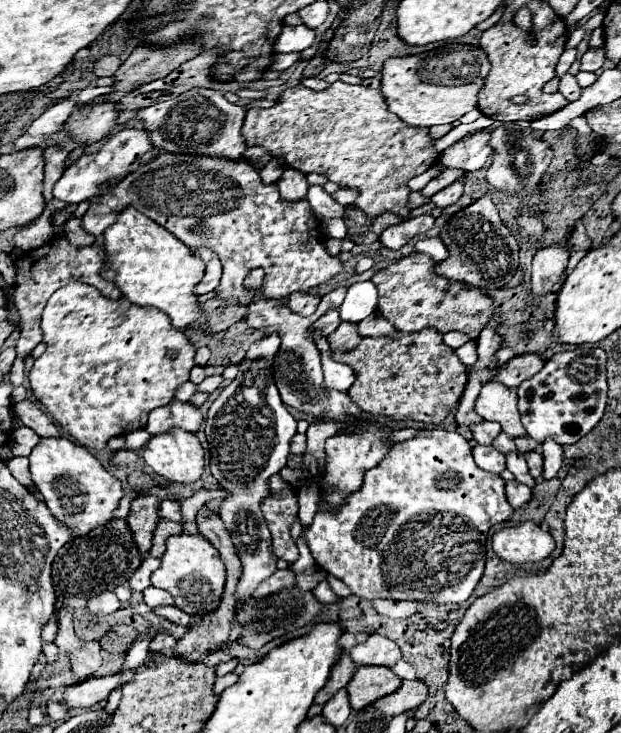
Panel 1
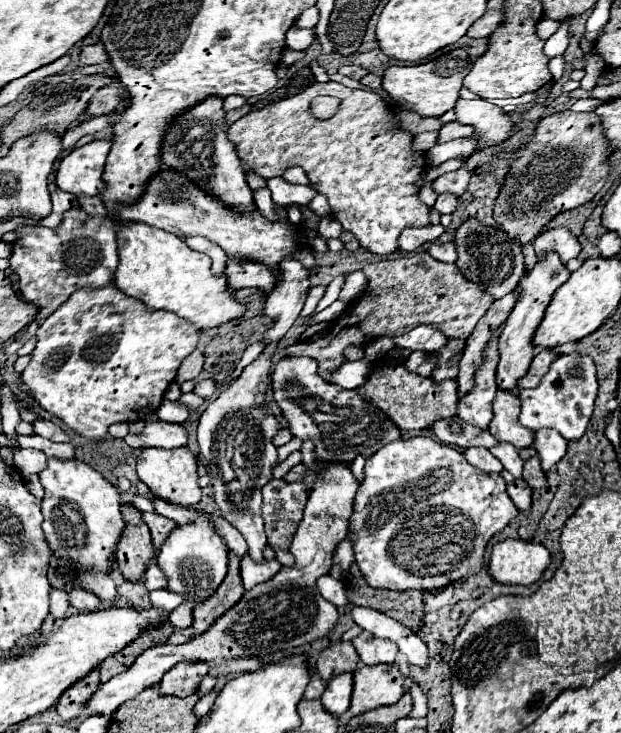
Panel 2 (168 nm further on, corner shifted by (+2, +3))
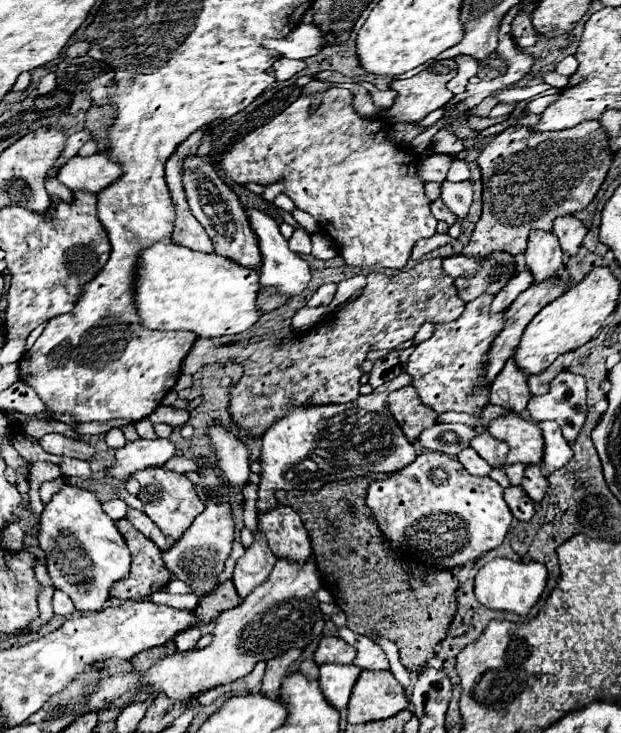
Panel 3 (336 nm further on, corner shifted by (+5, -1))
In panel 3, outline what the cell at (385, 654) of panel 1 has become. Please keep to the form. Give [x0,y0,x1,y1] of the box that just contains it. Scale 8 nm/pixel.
[339,628,389,670]

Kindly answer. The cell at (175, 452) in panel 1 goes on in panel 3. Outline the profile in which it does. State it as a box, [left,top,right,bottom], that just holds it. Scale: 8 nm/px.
[133,468,203,540]

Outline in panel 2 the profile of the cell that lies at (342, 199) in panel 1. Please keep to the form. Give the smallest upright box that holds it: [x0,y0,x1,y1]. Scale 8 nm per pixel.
[308,194,330,218]

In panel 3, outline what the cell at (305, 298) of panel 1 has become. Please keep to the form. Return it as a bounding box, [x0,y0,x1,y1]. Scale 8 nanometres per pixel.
[307,284,335,308]

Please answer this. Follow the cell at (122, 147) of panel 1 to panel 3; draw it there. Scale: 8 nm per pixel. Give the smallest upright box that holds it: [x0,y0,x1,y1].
[57,152,121,194]

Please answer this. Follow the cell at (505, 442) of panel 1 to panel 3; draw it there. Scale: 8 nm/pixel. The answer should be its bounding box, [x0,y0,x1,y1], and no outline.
[419,424,477,456]

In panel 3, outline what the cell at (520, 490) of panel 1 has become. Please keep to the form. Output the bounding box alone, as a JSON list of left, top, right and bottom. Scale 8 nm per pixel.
[505,486,535,520]

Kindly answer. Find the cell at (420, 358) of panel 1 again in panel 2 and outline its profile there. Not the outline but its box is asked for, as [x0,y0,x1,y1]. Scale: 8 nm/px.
[360,360,458,430]

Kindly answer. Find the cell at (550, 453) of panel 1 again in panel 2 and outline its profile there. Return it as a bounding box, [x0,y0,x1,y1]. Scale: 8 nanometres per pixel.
[536,428,568,472]

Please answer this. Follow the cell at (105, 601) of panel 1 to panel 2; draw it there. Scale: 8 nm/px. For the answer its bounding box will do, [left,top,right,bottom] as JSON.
[68,590,100,612]

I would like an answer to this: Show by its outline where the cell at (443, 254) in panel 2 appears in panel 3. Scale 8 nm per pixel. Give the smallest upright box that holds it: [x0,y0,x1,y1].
[441,254,479,278]

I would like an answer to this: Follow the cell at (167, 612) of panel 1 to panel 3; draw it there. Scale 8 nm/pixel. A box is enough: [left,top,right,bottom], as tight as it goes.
[173,628,201,650]

